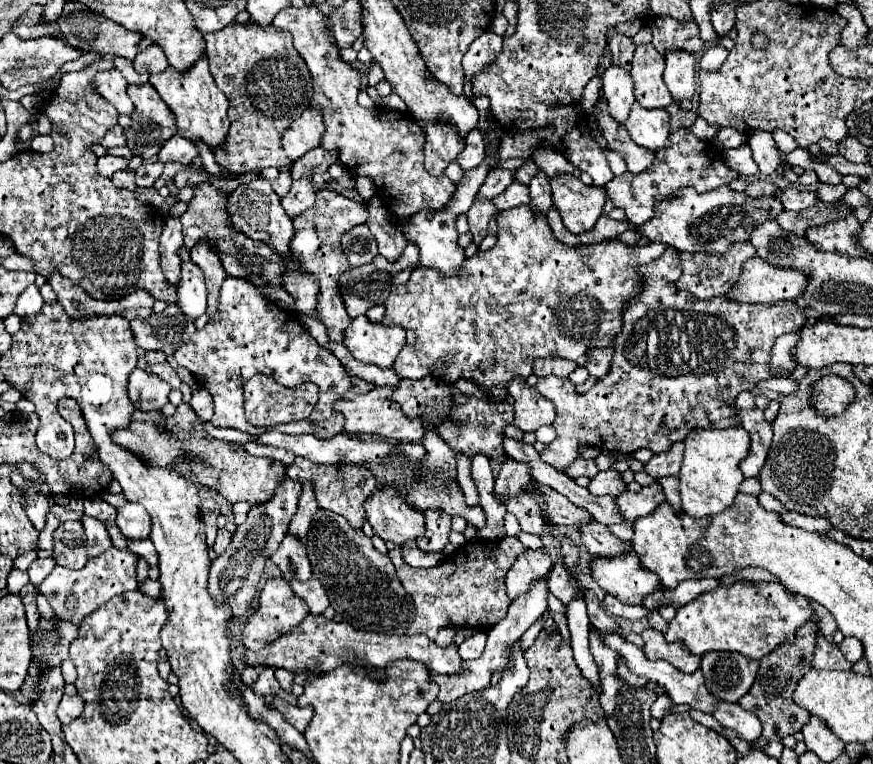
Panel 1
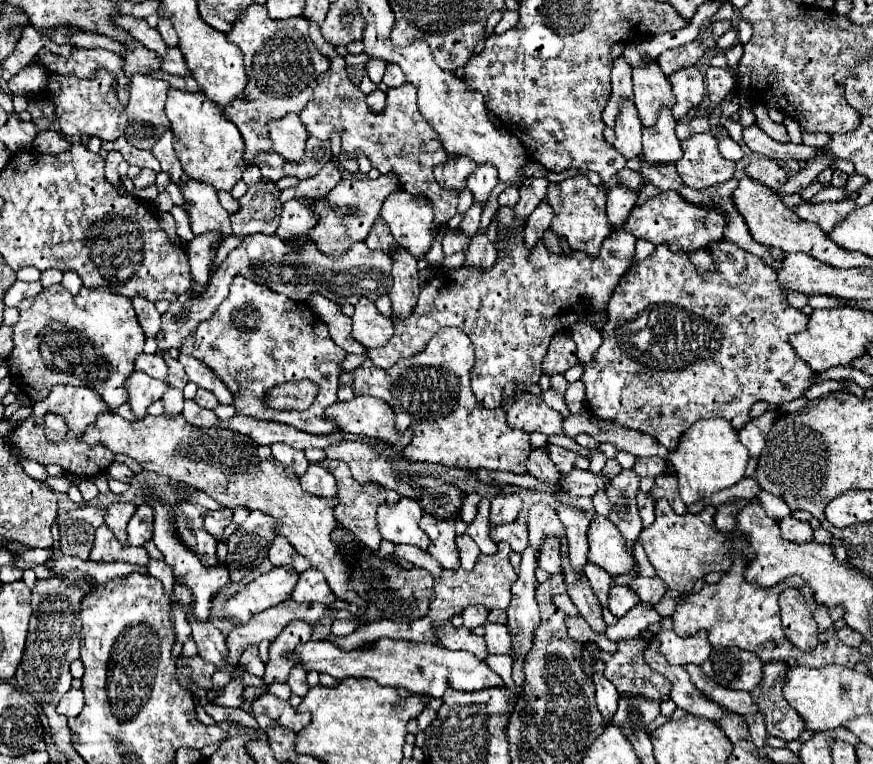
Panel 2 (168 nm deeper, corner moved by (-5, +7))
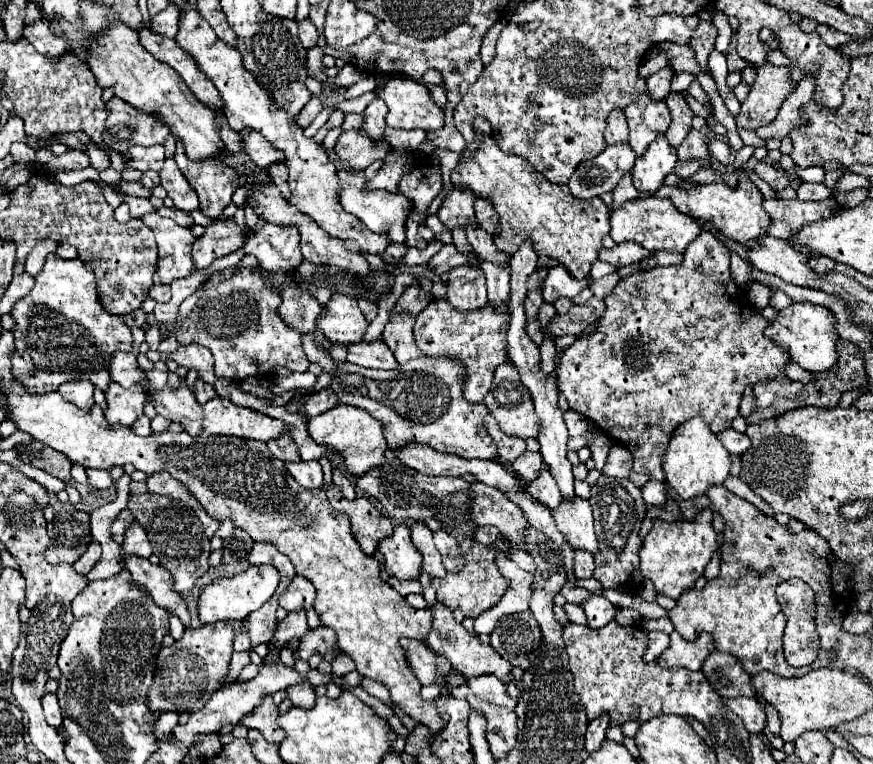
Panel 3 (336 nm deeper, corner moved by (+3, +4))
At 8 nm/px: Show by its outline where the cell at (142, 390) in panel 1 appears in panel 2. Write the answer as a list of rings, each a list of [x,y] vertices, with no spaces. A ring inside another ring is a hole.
[[[132,372],[132,376],[126,380],[126,392],[128,392],[128,404],[132,408],[134,418],[136,420],[144,418],[148,406],[160,400],[166,388],[168,386],[162,380],[150,378],[144,372]]]

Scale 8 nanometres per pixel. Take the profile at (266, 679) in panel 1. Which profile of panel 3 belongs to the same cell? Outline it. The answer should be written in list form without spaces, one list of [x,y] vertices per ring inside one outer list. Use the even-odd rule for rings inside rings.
[[[304,609],[300,611],[292,611],[286,615],[286,619],[282,619],[278,623],[276,635],[272,637],[272,645],[268,643],[270,649],[284,649],[288,645],[290,639],[300,639],[304,633],[308,631],[308,623],[306,623],[306,613]]]

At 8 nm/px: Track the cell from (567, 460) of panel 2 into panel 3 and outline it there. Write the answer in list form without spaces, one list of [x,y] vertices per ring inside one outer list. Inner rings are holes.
[[[524,451],[524,453],[512,463],[512,469],[514,469],[520,477],[524,477],[524,479],[528,479],[528,481],[532,481],[534,477],[540,475],[540,467],[542,467],[542,455],[540,455],[540,453],[532,453],[532,451]]]

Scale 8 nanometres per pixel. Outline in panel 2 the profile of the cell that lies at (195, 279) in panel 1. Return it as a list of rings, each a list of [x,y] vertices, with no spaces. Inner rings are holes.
[[[212,232],[208,234],[200,234],[190,242],[190,270],[192,270],[192,278],[196,282],[200,282],[202,286],[208,284],[210,278],[210,268],[208,264],[212,264],[212,244],[216,236],[212,236]]]

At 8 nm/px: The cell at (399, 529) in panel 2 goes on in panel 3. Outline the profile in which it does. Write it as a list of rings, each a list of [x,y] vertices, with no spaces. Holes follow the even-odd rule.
[[[398,523],[394,533],[378,543],[384,555],[384,569],[396,579],[416,579],[422,567],[422,555],[410,541],[410,523]]]

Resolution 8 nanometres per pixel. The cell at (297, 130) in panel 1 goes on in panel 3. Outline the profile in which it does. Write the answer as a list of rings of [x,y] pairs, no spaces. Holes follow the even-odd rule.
[[[250,129],[244,137],[244,147],[246,147],[246,153],[250,155],[250,159],[258,167],[266,167],[276,161],[284,161],[284,151],[276,149],[272,143],[268,143],[268,139],[264,139],[264,135],[260,135],[260,131]]]

